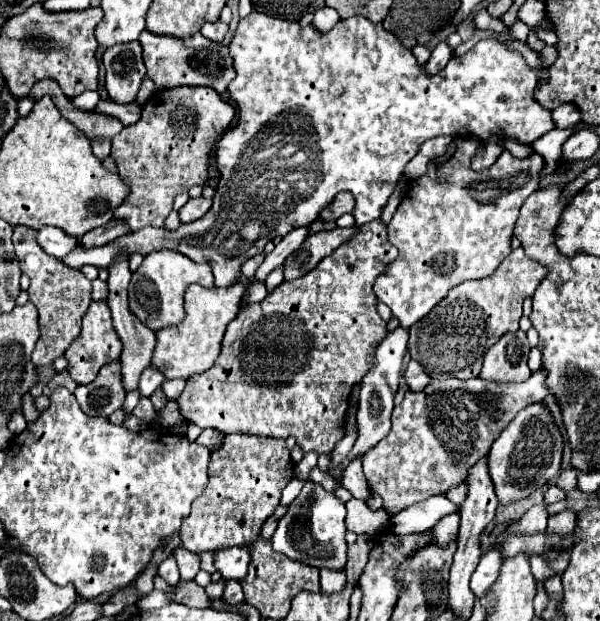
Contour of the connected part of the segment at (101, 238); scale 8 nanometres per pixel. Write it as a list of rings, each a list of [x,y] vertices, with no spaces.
[[[111,219],[111,223],[107,223],[99,229],[93,229],[91,235],[83,235],[81,239],[85,243],[85,249],[89,249],[91,245],[95,245],[95,247],[105,245],[105,243],[109,243],[109,241],[113,241],[113,239],[117,239],[117,237],[129,233],[129,231],[131,229],[127,229],[127,223],[123,223],[119,219]]]

